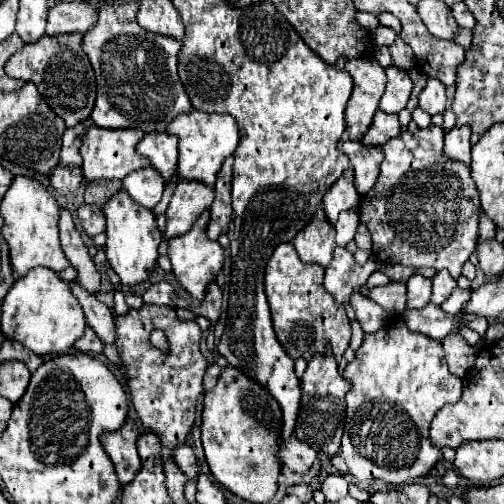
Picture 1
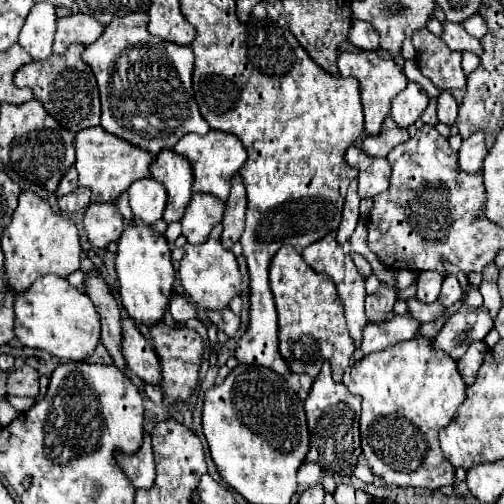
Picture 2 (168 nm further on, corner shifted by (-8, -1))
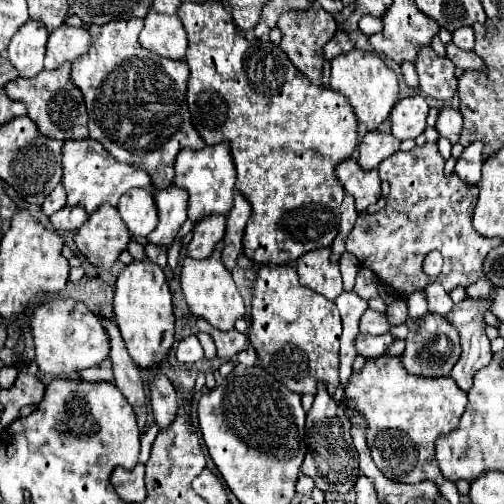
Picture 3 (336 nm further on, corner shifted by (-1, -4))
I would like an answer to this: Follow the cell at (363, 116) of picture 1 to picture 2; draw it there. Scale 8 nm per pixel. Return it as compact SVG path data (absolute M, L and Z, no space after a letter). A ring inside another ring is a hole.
M376 50L372 52L342 52L338 58L338 74L342 78L356 78L360 84L360 96L364 106L364 122L366 122L366 134L378 134L382 128L384 118L390 114L390 102L396 98L398 92L402 92L408 84L402 68L392 58L382 58Z

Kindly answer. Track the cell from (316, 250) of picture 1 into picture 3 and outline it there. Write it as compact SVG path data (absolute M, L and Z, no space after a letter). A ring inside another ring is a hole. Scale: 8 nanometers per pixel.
M329 247L309 251L295 261L295 269L299 273L301 285L321 293L323 297L335 301L335 297L343 291L339 263L331 261Z

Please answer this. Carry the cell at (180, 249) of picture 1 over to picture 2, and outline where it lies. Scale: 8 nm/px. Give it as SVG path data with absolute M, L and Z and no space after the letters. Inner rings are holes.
M216 226L208 238L208 242L200 244L200 246L192 246L186 244L186 252L184 258L180 262L180 282L184 286L184 292L188 294L188 298L192 300L192 304L202 306L202 308L210 308L210 310L224 310L228 308L230 300L234 296L242 294L242 276L238 270L238 262L236 256L230 250L224 250L220 244L220 234L222 234L222 226Z

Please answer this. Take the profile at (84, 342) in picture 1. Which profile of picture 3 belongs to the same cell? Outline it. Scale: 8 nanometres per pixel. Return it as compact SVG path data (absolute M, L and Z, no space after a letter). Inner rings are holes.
M105 359L105 361L101 361L101 365L97 365L97 367L83 369L79 375L81 375L81 379L85 379L85 381L113 381L111 361Z

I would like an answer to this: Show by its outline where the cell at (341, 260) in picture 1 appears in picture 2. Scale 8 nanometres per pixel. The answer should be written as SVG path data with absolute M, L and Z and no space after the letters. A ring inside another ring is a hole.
M346 258L346 276L344 282L336 286L338 288L338 296L344 304L346 310L346 320L348 320L348 330L350 336L354 340L354 346L358 348L362 342L362 330L368 324L368 318L364 314L364 298L366 298L366 288L364 288L364 280L358 274L352 258Z

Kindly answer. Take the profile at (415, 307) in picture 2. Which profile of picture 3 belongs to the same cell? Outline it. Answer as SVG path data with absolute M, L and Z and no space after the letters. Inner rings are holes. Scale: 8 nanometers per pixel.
M463 299L445 315L461 335L463 353L453 367L451 377L463 391L471 389L473 375L481 367L489 365L493 355L489 339L485 335L485 321L483 321L483 315L487 313L489 305L491 305L489 299L479 299L479 301Z

